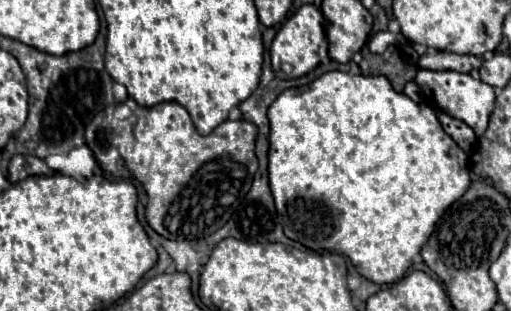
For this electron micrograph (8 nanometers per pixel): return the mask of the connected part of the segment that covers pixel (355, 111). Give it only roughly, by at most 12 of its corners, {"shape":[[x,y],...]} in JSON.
{"shape":[[326,72],[268,108],[290,240],[400,280],[470,186],[434,110]]}

